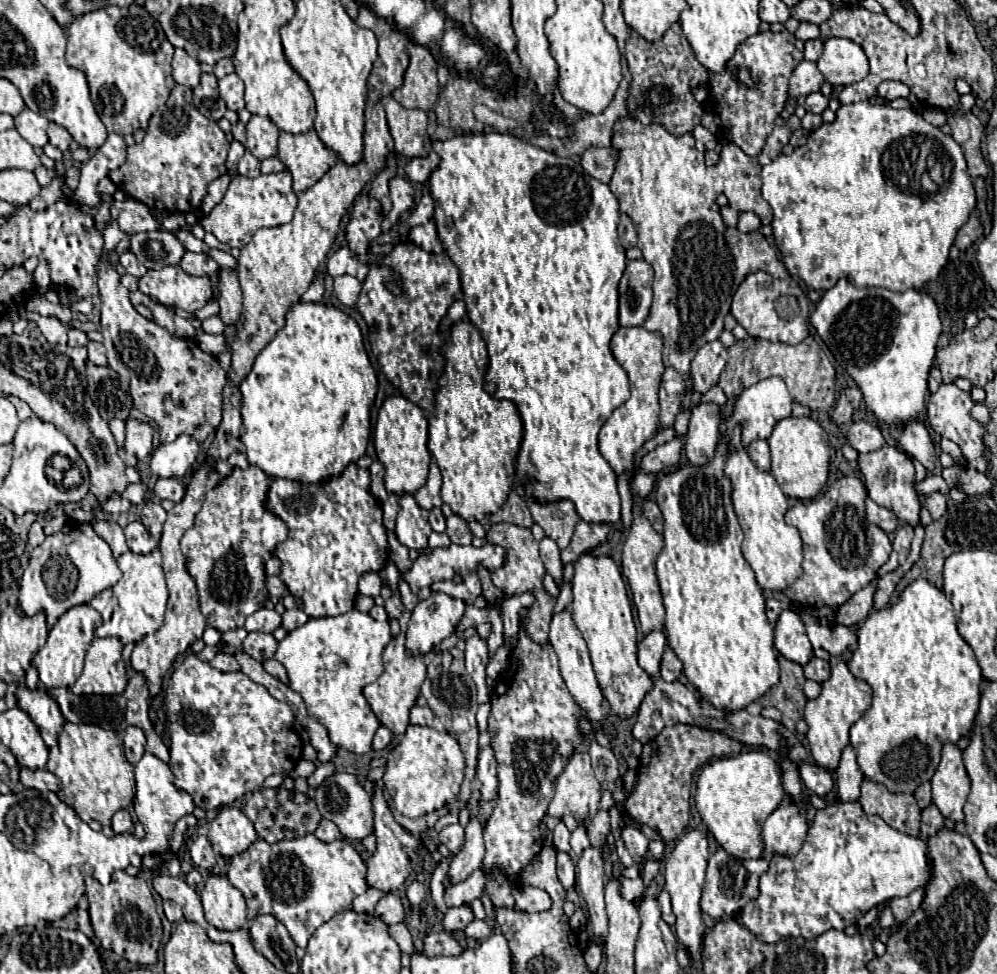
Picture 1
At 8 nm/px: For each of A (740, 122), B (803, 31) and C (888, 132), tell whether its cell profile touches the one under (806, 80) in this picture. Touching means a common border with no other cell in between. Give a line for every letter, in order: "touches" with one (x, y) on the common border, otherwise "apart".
A: touches (790, 76)
B: apart
C: apart

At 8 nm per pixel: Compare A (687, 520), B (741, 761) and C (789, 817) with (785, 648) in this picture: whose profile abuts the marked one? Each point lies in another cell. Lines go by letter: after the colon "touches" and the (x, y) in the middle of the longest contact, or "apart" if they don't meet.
A: touches (773, 638)
B: apart
C: apart

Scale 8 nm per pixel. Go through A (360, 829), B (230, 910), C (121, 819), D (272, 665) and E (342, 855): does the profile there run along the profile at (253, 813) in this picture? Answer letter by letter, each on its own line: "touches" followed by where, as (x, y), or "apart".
A: touches (316, 806)
B: apart
C: apart
D: apart
E: touches (283, 839)

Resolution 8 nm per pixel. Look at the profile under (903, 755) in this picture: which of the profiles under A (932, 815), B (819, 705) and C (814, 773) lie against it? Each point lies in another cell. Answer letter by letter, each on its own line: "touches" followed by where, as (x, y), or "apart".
A: apart
B: touches (870, 702)
C: apart

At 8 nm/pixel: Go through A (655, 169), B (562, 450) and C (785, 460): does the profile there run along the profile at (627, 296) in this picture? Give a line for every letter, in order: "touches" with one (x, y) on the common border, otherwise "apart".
A: touches (651, 286)
B: touches (618, 294)
C: apart

